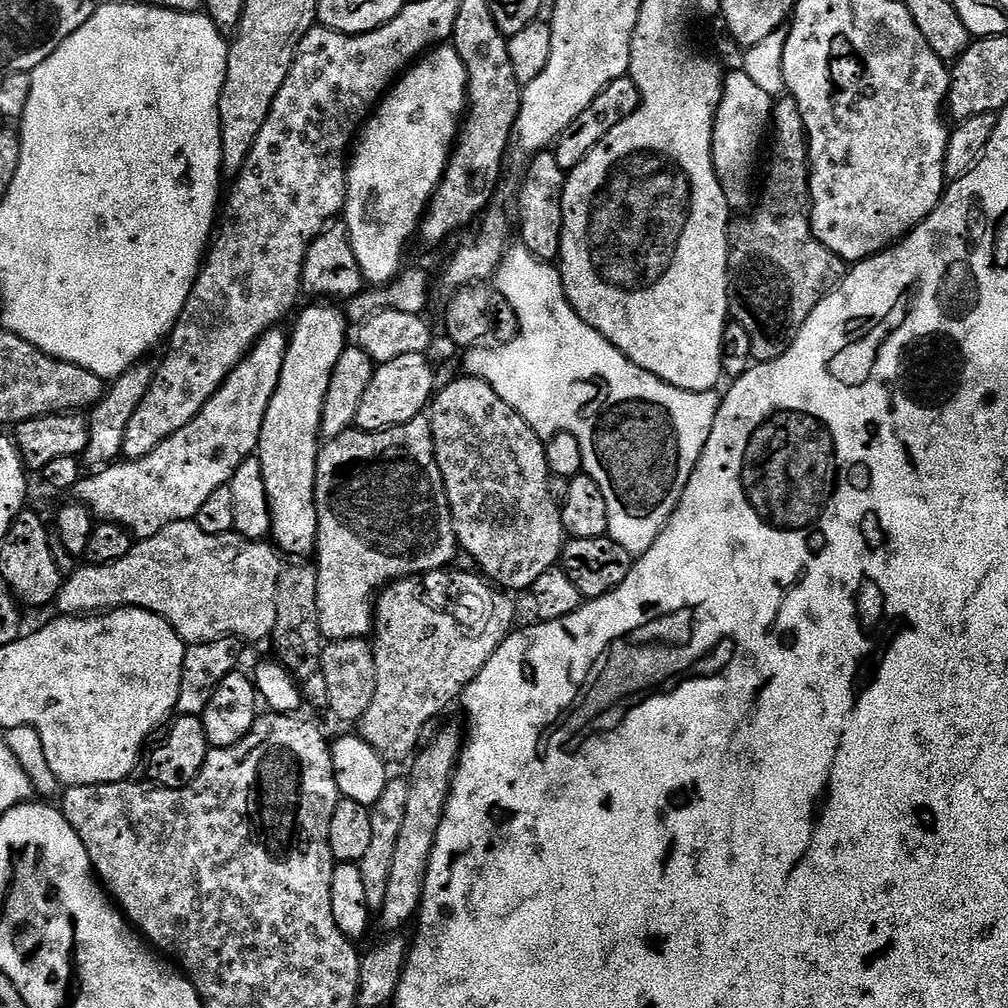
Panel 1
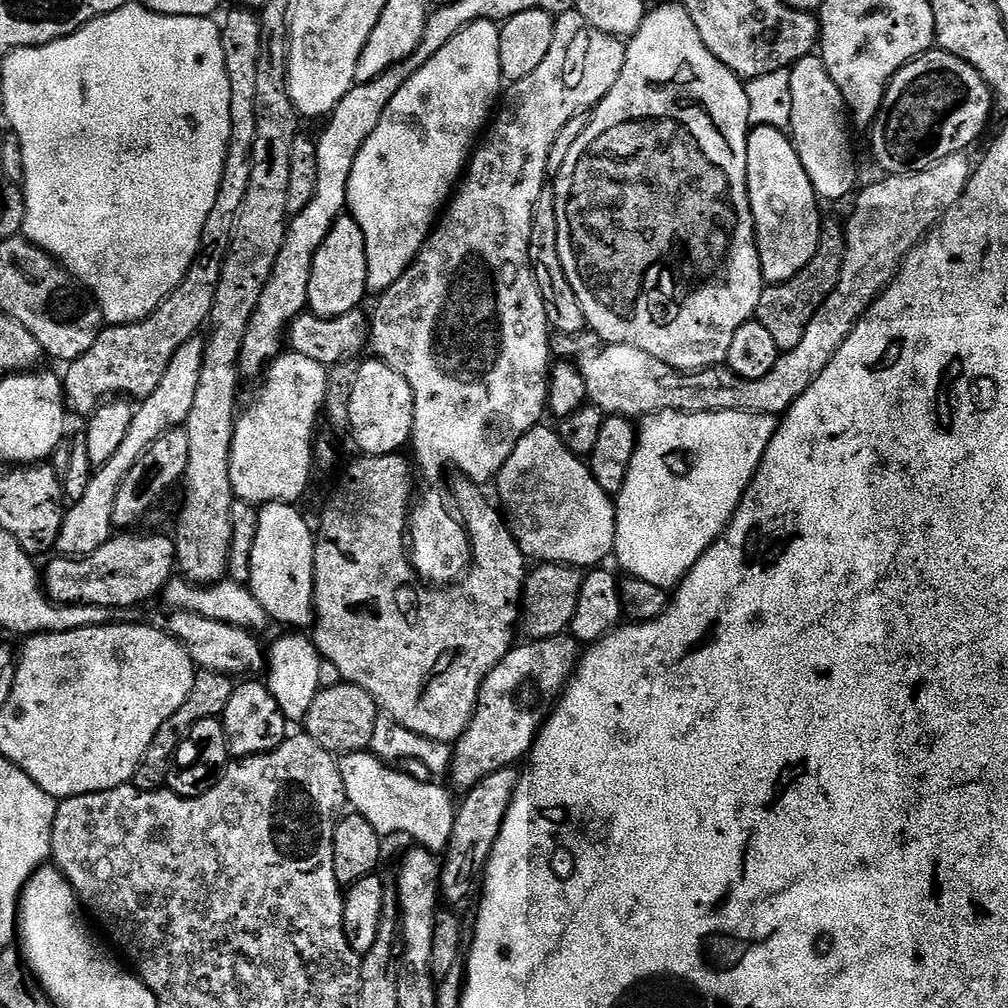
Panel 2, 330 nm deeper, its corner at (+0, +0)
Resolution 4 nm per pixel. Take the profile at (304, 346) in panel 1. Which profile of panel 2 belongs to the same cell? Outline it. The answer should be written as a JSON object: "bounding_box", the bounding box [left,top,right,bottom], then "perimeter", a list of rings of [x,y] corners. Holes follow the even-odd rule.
{"bounding_box":[308,214,368,318],"perimeter":[[[345,214],[334,222],[330,234],[326,234],[326,242],[318,246],[318,254],[314,254],[314,270],[310,270],[310,290],[308,291],[308,308],[314,315],[322,318],[334,318],[342,314],[350,314],[361,307],[364,296],[368,292],[368,271],[366,270],[366,242],[362,238],[362,230],[351,214]]]}

